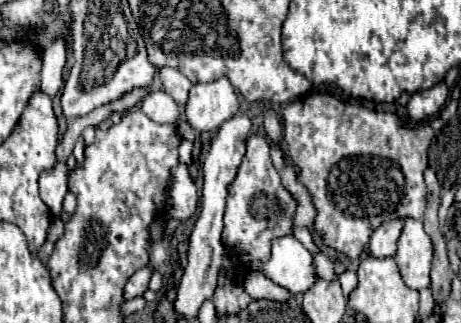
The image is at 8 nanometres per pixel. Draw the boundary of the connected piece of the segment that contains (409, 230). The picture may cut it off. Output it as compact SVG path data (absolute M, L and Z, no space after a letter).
M404 220L404 230L398 240L398 252L394 258L406 286L414 290L430 286L432 242L422 228L422 220Z

